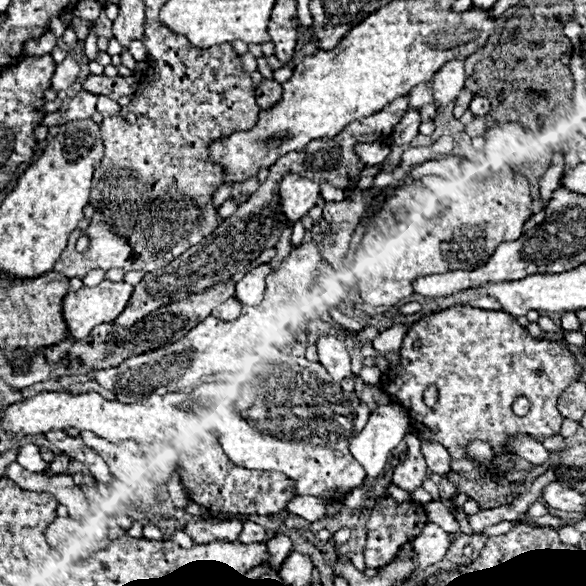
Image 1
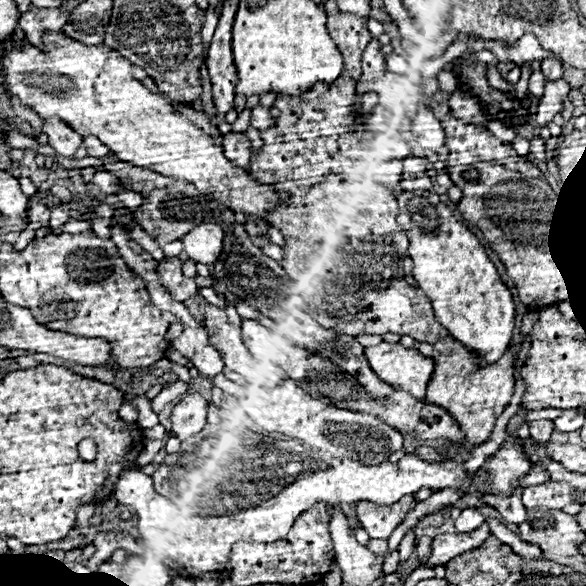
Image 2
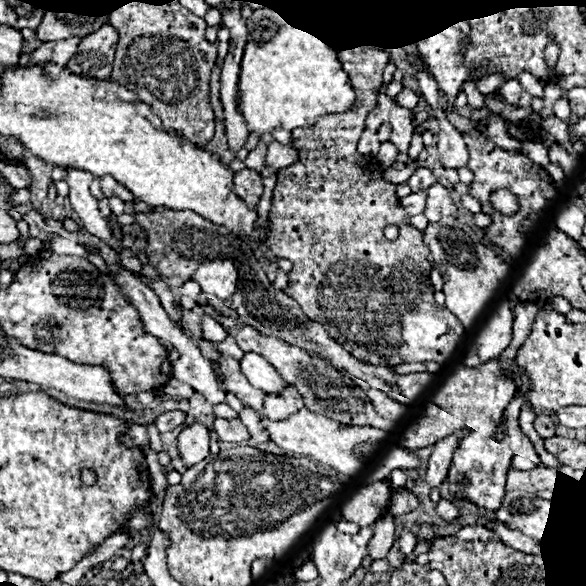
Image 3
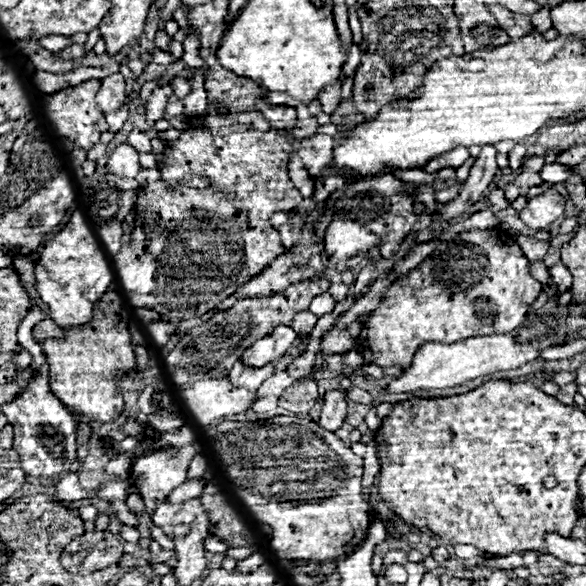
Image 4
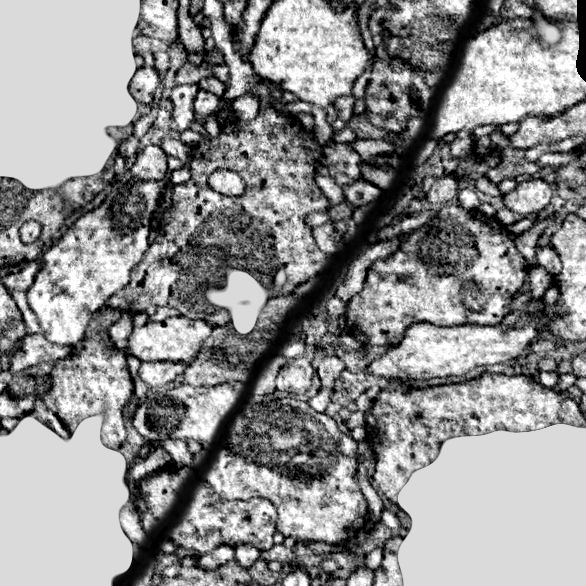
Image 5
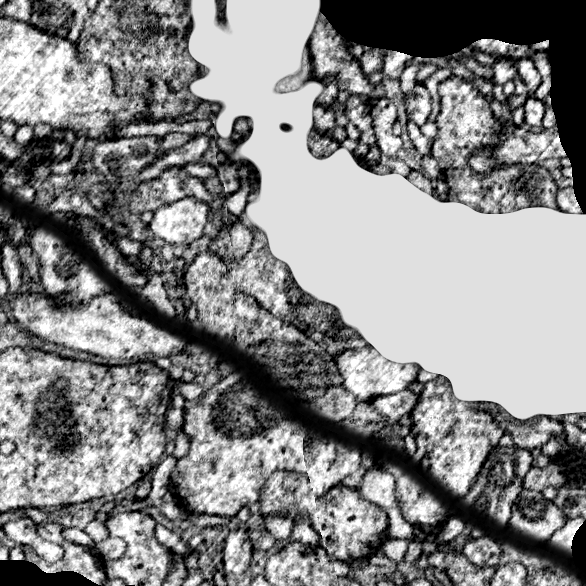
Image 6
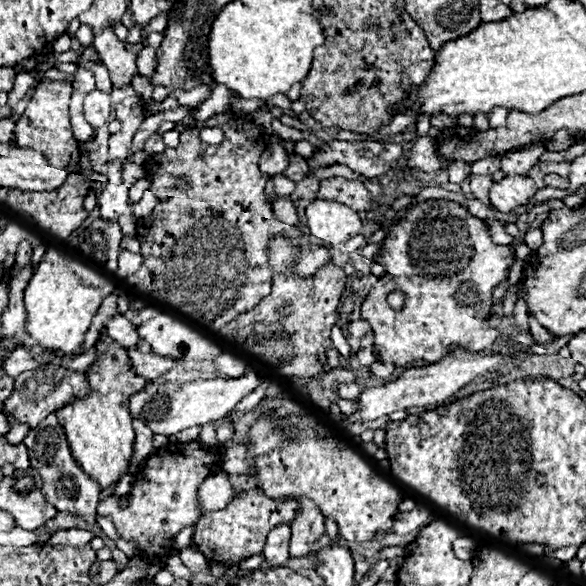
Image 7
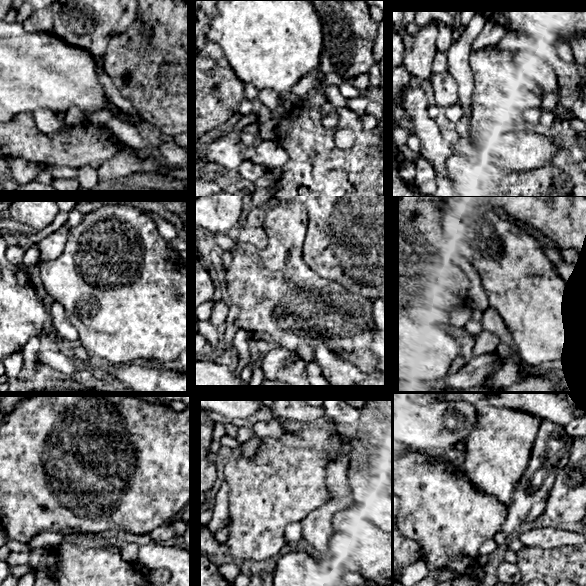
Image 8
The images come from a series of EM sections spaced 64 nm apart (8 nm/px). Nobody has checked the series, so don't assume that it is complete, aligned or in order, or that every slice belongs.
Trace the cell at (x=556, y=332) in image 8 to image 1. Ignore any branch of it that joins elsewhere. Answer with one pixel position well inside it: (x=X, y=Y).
(x=29, y=232)

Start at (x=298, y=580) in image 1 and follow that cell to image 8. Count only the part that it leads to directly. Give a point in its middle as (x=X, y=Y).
(x=298, y=574)

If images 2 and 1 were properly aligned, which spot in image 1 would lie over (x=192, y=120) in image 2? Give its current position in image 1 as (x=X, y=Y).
(x=314, y=72)

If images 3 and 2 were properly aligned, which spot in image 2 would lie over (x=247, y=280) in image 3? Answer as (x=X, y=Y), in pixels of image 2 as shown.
(x=230, y=245)

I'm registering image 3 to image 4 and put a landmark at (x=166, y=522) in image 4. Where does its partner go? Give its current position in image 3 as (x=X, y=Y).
(x=352, y=553)

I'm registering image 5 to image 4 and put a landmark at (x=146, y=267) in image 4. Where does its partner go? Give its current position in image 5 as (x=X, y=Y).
(x=172, y=266)

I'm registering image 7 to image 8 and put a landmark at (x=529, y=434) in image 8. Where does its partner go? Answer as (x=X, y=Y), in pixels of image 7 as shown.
(x=71, y=433)

